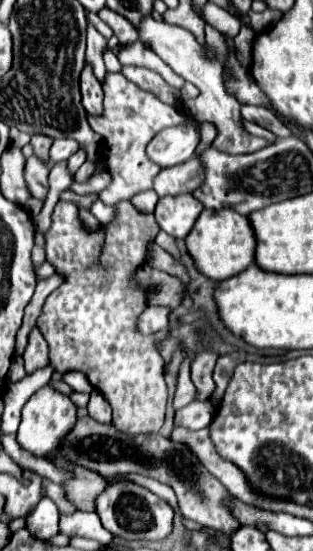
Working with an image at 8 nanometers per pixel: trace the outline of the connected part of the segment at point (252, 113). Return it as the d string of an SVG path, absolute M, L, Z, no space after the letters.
M244 104L244 106L242 106L242 118L244 118L244 120L252 120L252 122L264 126L266 130L274 132L278 138L290 136L290 130L288 130L270 110L266 110L266 108L262 108L262 106Z

